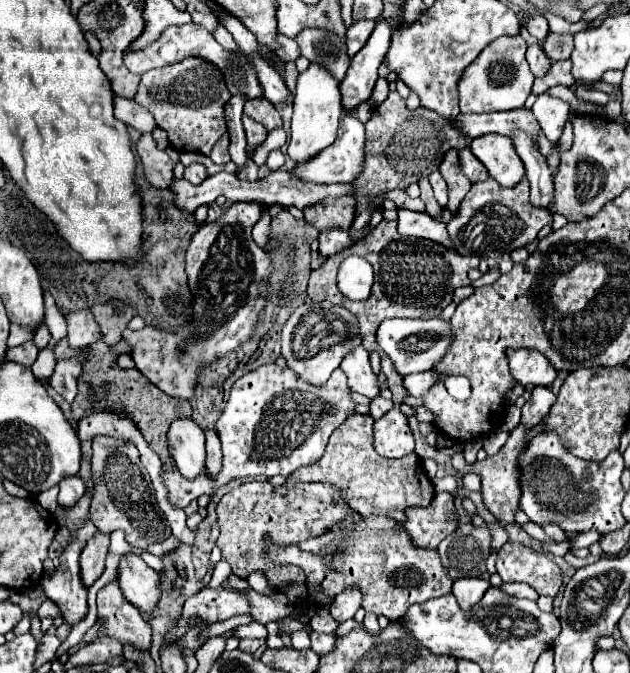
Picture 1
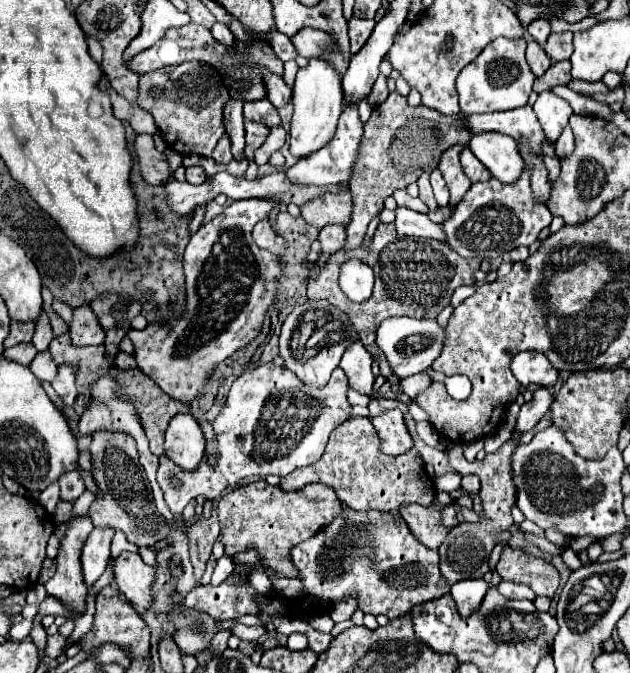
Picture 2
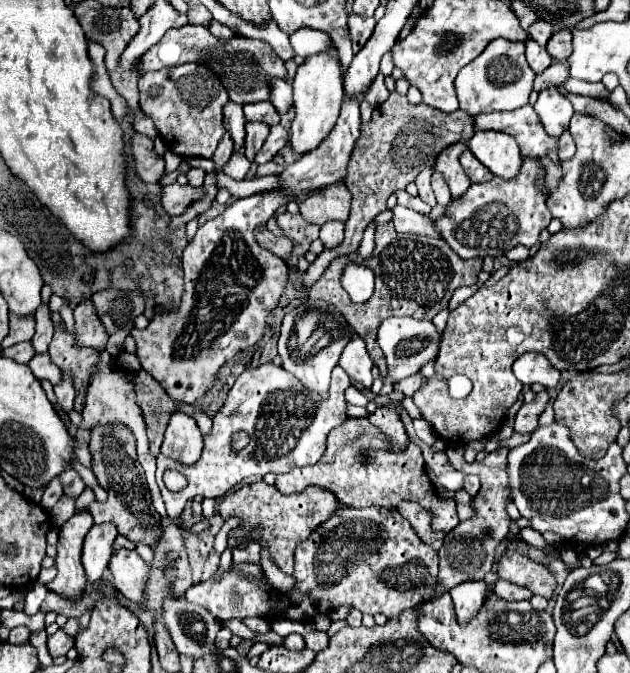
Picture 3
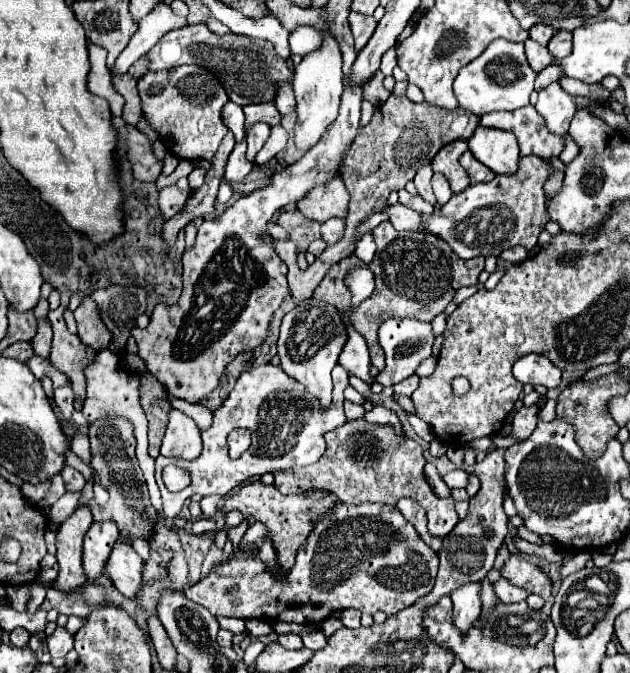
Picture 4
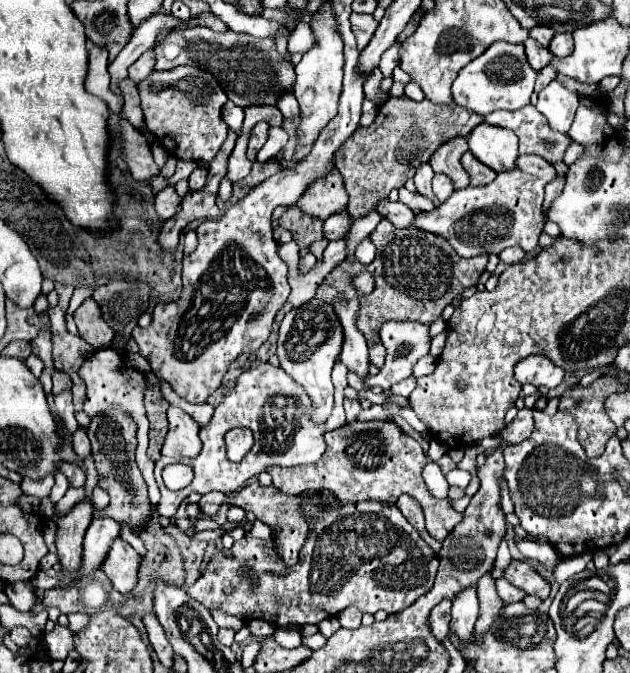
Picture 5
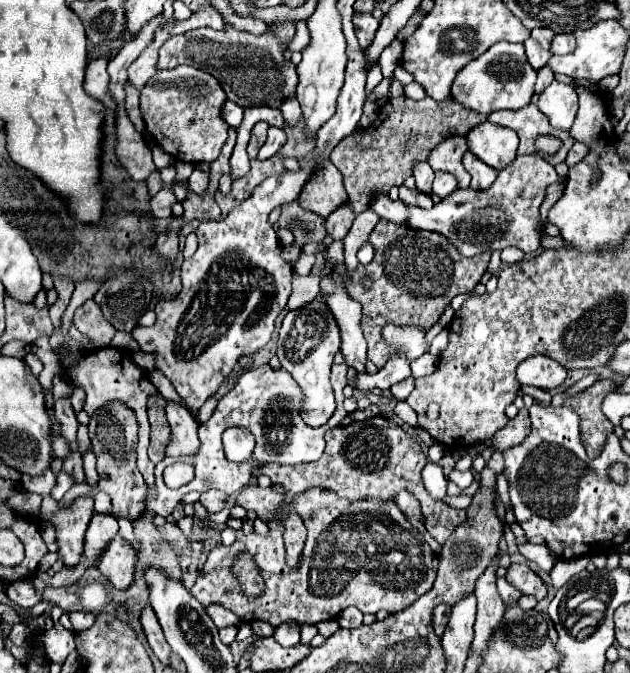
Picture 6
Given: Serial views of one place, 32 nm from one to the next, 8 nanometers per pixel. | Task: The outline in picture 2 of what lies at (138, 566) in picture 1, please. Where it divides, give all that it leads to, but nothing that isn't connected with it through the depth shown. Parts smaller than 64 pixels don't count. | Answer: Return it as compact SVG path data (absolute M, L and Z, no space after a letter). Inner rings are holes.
M122 552L118 558L112 560L114 584L126 596L136 610L146 610L152 602L150 584L154 580L154 568L144 564L140 554L136 552Z

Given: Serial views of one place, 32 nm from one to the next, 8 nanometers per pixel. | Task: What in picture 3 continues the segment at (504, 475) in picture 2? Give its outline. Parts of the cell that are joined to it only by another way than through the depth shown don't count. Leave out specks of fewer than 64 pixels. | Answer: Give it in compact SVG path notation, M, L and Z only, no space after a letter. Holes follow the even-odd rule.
M450 446L446 450L448 460L452 466L458 466L464 474L476 474L482 482L480 492L472 498L472 510L474 516L470 520L460 522L454 530L450 530L444 538L442 548L438 550L440 556L440 574L438 574L438 586L436 592L430 600L438 598L440 594L450 592L454 586L468 582L468 580L482 580L494 566L494 550L496 546L506 538L508 528L510 528L510 516L506 514L506 502L510 500L510 484L508 484L508 474L506 474L506 454L508 448L498 448L482 462L466 464L462 456L462 446Z

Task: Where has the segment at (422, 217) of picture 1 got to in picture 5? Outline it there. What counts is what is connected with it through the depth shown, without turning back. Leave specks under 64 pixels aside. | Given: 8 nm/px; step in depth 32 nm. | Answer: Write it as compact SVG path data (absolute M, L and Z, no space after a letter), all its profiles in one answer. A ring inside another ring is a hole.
M386 198L386 202L382 202L382 206L378 206L376 210L380 216L384 216L386 220L390 220L396 228L412 228L412 210L408 206L404 206L402 202L390 202Z

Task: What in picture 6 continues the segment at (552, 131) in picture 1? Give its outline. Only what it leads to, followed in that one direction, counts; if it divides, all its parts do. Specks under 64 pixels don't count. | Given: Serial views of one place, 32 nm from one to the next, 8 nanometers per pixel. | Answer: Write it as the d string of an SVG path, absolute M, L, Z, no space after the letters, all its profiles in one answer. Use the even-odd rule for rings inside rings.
M552 82L538 100L538 108L548 116L550 124L558 130L570 130L578 112L578 94L572 84Z

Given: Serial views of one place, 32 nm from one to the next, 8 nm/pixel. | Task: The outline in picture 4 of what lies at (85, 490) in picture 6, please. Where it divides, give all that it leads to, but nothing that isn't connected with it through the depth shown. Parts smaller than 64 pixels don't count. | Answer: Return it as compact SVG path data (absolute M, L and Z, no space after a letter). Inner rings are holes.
M66 492L56 504L52 504L52 512L50 512L50 520L52 522L62 522L66 516L70 516L74 512L74 504L78 504L82 492Z

